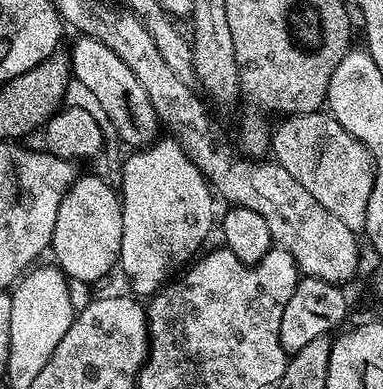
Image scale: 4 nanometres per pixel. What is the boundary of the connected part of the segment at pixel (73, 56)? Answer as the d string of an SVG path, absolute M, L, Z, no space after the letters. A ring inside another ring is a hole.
M85 35L77 39L79 41L68 52L72 77L84 83L97 96L108 119L114 123L121 143L132 145L130 147L149 145L159 136L160 122L152 99L148 99L148 91L144 91L140 79L136 79L136 75L132 75L132 71L128 71L127 65L120 59L120 55L104 47L100 39Z

